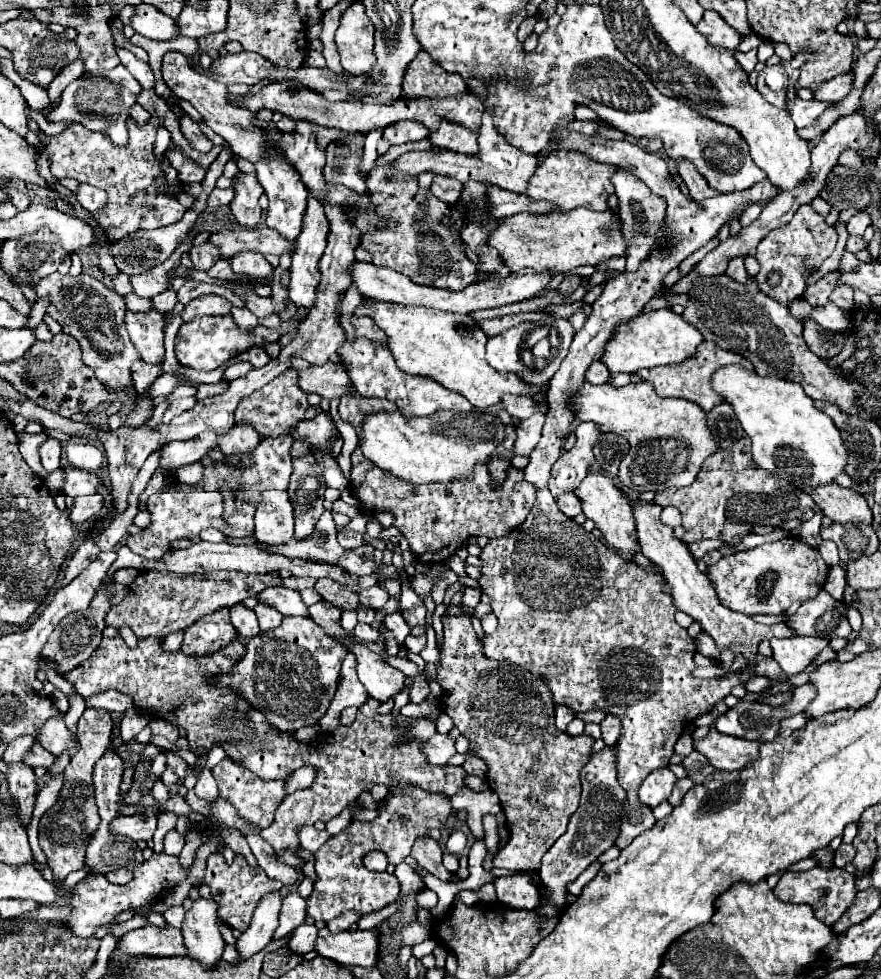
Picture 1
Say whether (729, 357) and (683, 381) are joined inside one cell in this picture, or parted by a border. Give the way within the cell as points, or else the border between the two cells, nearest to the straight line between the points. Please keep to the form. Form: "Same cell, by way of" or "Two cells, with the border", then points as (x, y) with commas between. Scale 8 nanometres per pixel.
Same cell, by way of (705, 369)

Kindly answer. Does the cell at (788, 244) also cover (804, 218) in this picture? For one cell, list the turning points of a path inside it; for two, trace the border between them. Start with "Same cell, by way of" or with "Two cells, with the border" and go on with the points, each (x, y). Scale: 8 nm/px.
Same cell, by way of (790, 229)

